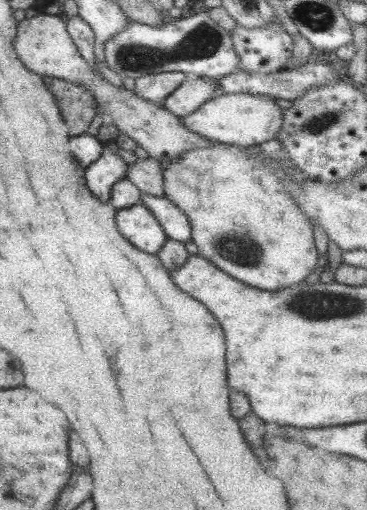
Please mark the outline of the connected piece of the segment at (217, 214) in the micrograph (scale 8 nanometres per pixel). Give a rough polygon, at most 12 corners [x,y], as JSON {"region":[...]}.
{"region":[[236,145],[159,164],[197,254],[266,291],[318,273],[302,215]]}

